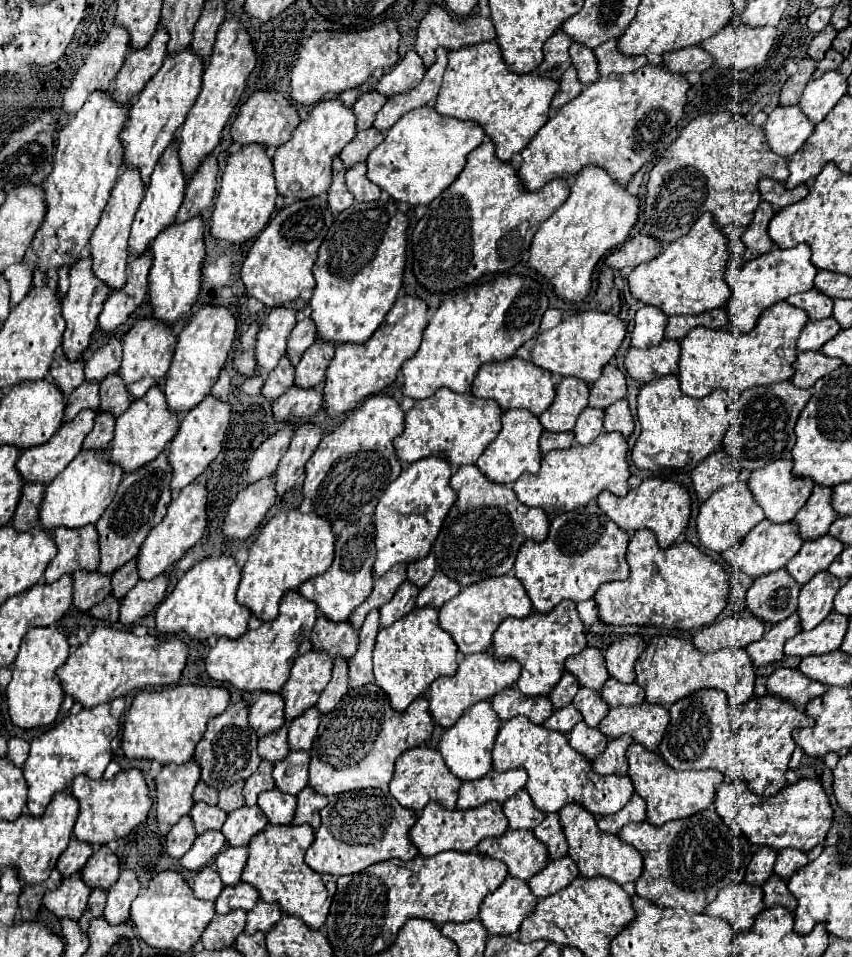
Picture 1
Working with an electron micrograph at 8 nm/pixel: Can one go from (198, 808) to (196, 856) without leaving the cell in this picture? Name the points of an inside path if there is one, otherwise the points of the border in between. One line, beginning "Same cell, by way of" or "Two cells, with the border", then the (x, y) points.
Two cells, with the border (198, 834), (204, 833), (209, 829), (221, 830)

